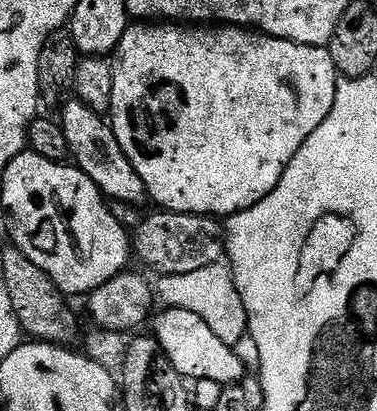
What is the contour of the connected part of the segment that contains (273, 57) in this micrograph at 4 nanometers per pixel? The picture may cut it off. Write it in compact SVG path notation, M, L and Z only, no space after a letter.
M131 24L128 25L123 39L119 41L119 47L113 51L113 100L111 101L111 109L109 111L109 121L113 132L117 136L117 140L121 144L121 148L125 152L125 156L129 156L129 160L133 164L137 176L141 176L141 180L147 189L148 199L150 199L152 203L155 201L156 204L159 205L156 207L162 208L164 211L172 214L230 216L239 210L248 210L250 206L257 204L265 196L269 196L269 192L273 192L273 188L277 188L277 184L281 180L285 168L293 160L293 156L297 156L301 144L305 144L305 140L309 136L313 136L313 132L317 132L321 120L325 120L325 116L329 116L329 112L333 108L333 100L335 99L335 93L337 92L340 81L341 75L333 64L333 56L327 46L306 46L305 44L297 44L289 40L274 38L268 34L260 34L258 30L229 26L226 24L211 24L206 28L199 24Z

